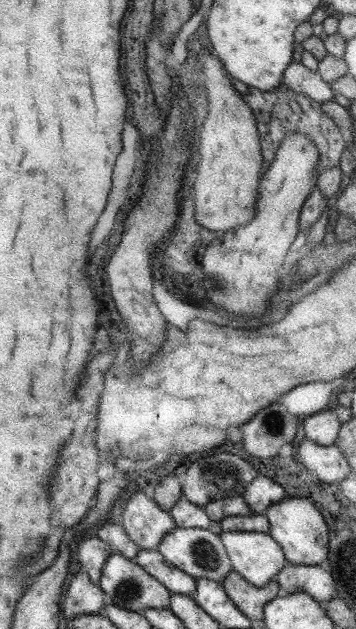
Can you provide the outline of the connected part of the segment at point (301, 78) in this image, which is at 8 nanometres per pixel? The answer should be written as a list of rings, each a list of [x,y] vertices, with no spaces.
[[[292,62],[282,74],[282,85],[296,94],[303,94],[315,102],[332,100],[335,93],[317,71],[310,71],[301,62]]]

